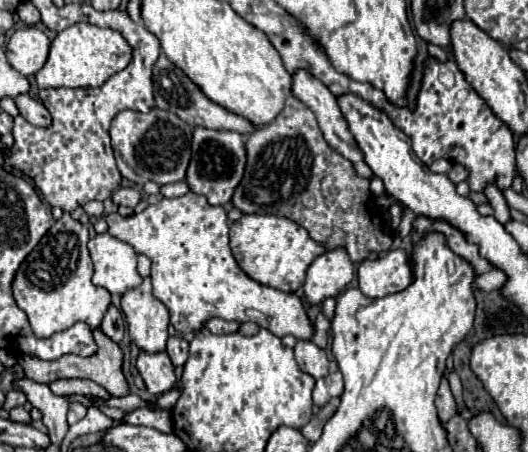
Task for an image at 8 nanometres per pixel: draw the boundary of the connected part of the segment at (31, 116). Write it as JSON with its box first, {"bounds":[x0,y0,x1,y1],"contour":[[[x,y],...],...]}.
{"bounds":[16,95,52,127],"contour":[[[18,95],[18,97],[16,97],[16,105],[18,105],[18,109],[20,109],[20,115],[22,115],[28,123],[32,123],[32,125],[36,125],[36,127],[50,127],[52,117],[50,117],[48,109],[46,109],[42,103],[38,103],[36,99],[32,99],[30,95]]]}

